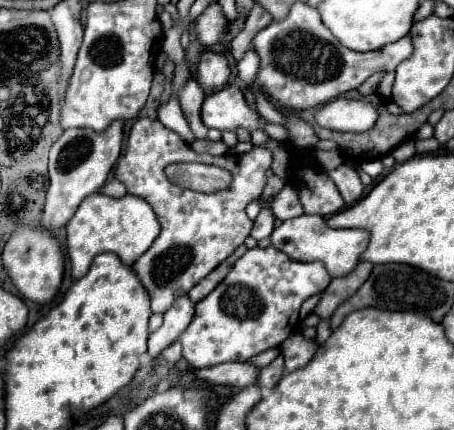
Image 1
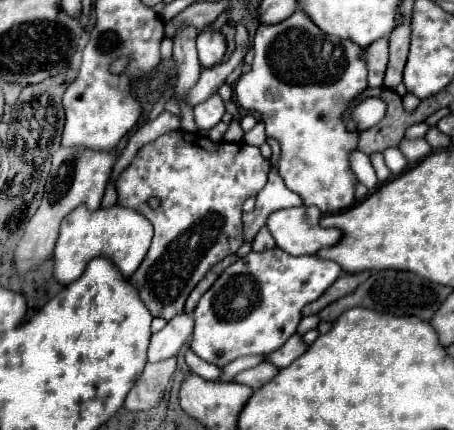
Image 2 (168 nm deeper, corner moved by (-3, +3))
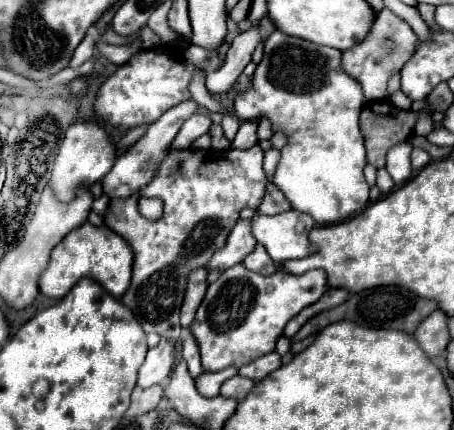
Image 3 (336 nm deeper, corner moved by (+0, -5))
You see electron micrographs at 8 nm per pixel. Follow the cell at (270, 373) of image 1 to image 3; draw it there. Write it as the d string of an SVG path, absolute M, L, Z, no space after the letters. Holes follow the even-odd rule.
M233 376L233 378L229 378L223 386L221 386L221 396L227 396L227 398L233 398L233 400L237 400L237 402L241 402L247 394L249 394L249 390L253 388L253 380L249 380L249 378L243 378L243 376Z

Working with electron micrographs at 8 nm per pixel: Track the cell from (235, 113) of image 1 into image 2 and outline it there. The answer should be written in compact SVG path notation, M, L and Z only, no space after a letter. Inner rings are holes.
M214 94L208 100L204 100L202 104L194 106L194 118L196 118L196 124L200 130L214 128L222 120L224 114L226 114L226 106L218 94Z

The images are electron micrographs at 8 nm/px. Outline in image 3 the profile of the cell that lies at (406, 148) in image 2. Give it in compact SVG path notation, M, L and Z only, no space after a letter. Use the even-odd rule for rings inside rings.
M413 148L413 152L411 152L411 164L413 164L415 170L421 170L421 168L427 166L429 162L431 162L431 158L429 158L429 154L427 154L425 150Z

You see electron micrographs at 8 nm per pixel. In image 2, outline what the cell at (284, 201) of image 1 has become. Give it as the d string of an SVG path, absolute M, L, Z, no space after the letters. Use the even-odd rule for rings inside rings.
M272 168L268 176L268 184L258 192L256 206L250 214L244 214L244 236L250 242L256 232L266 224L268 216L282 208L294 208L300 206L302 198L294 192L290 192L284 184L284 180L278 176L278 172Z

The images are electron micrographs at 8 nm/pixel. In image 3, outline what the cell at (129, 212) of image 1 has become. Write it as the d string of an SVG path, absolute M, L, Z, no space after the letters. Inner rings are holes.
M89 222L81 224L73 232L69 232L57 248L51 252L49 268L39 278L39 290L49 298L63 298L67 292L77 284L79 278L93 278L97 284L101 284L113 298L121 298L127 290L127 284L131 282L131 266L133 266L133 252L129 244L109 230L107 226L93 226Z

